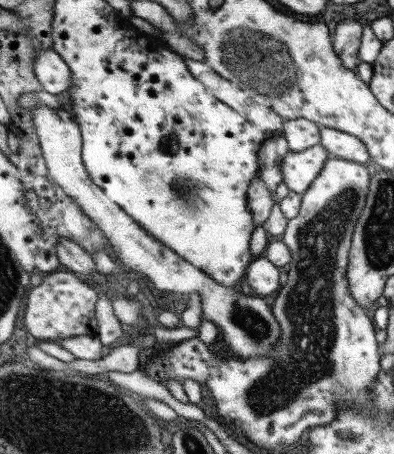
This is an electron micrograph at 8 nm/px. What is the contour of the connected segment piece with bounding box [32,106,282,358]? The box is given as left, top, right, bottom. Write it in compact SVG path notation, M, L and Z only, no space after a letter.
M38 106L32 108L33 122L37 131L43 157L49 168L49 175L53 177L53 181L63 187L63 191L74 199L76 204L81 206L83 213L103 231L103 234L110 240L114 252L118 254L120 262L130 270L136 270L143 273L154 284L159 291L170 291L172 294L178 294L180 297L187 297L189 294L200 295L202 306L202 318L209 320L220 327L222 339L228 345L229 350L237 357L253 358L264 357L270 355L278 340L280 339L281 325L278 318L273 314L272 307L263 300L261 296L243 295L237 287L227 287L221 283L217 283L206 271L201 270L194 264L187 262L184 258L180 258L171 247L156 239L151 233L148 233L125 210L115 203L108 194L103 191L102 187L97 186L83 161L83 135L77 118L69 109L50 108L49 106Z

